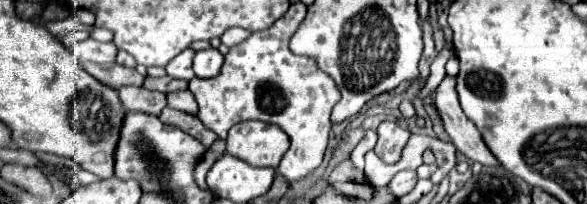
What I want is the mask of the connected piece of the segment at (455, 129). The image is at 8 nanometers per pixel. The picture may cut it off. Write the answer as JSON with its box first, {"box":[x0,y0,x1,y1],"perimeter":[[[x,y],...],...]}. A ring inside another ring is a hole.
{"box":[436,79,498,167],"perimeter":[[[444,79],[436,89],[436,109],[442,119],[444,131],[450,135],[452,143],[462,155],[466,155],[474,163],[480,163],[486,167],[498,167],[498,161],[482,143],[480,133],[464,115],[454,87],[456,87],[456,79]]]}

